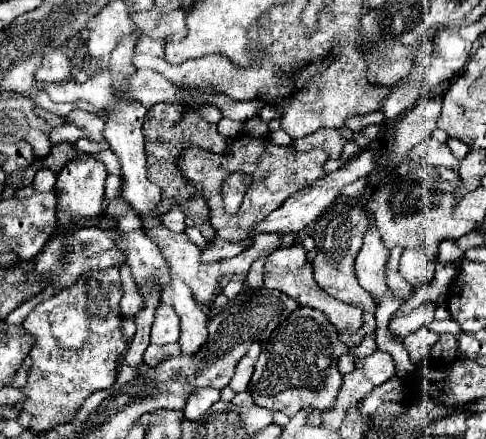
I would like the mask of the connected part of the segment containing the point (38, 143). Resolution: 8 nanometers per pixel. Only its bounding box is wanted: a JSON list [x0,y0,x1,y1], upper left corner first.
[25,129,51,159]

